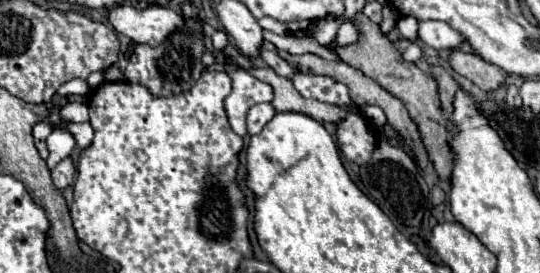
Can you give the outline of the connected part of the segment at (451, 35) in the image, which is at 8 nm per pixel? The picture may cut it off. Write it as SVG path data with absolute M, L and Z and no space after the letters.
M422 21L418 29L418 37L432 49L442 51L442 49L458 49L464 43L464 37L458 35L448 23L442 21Z

